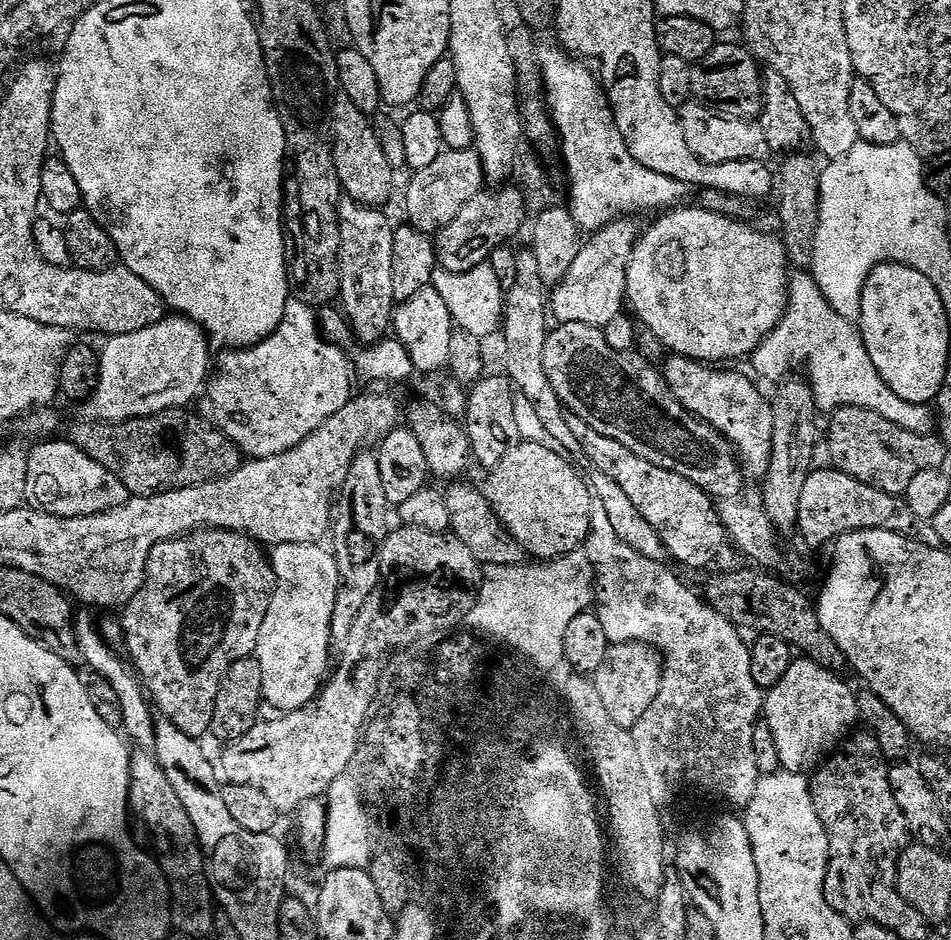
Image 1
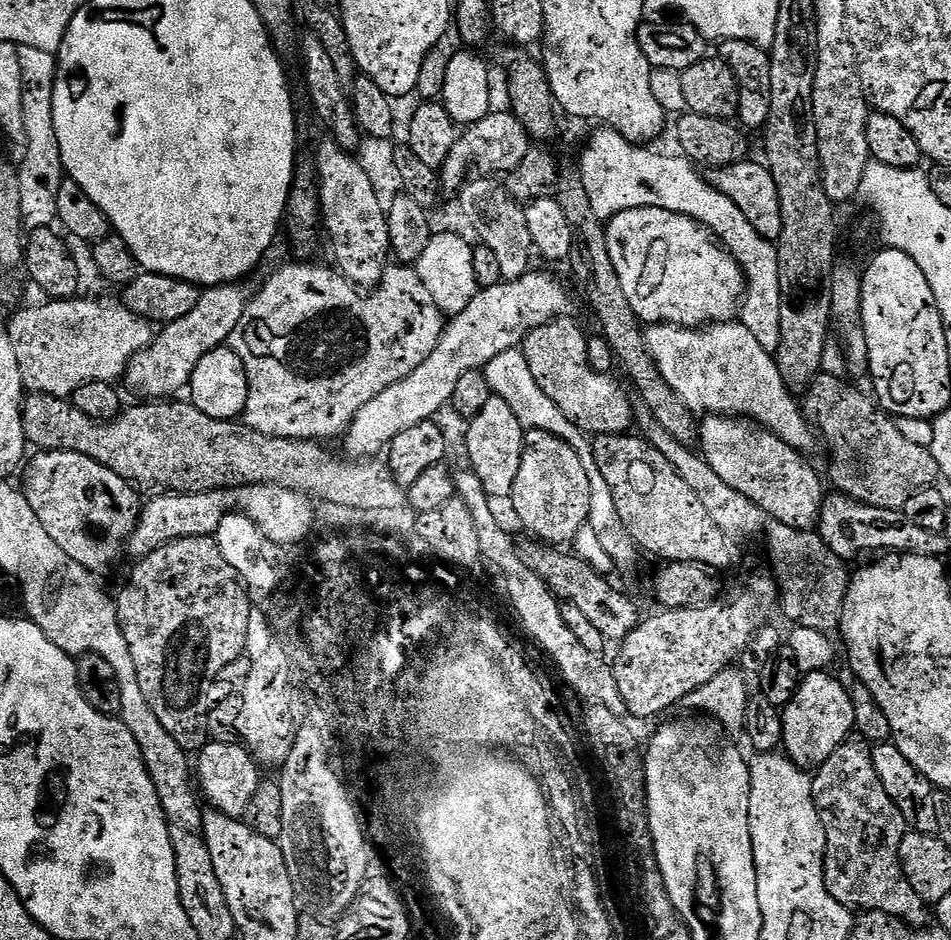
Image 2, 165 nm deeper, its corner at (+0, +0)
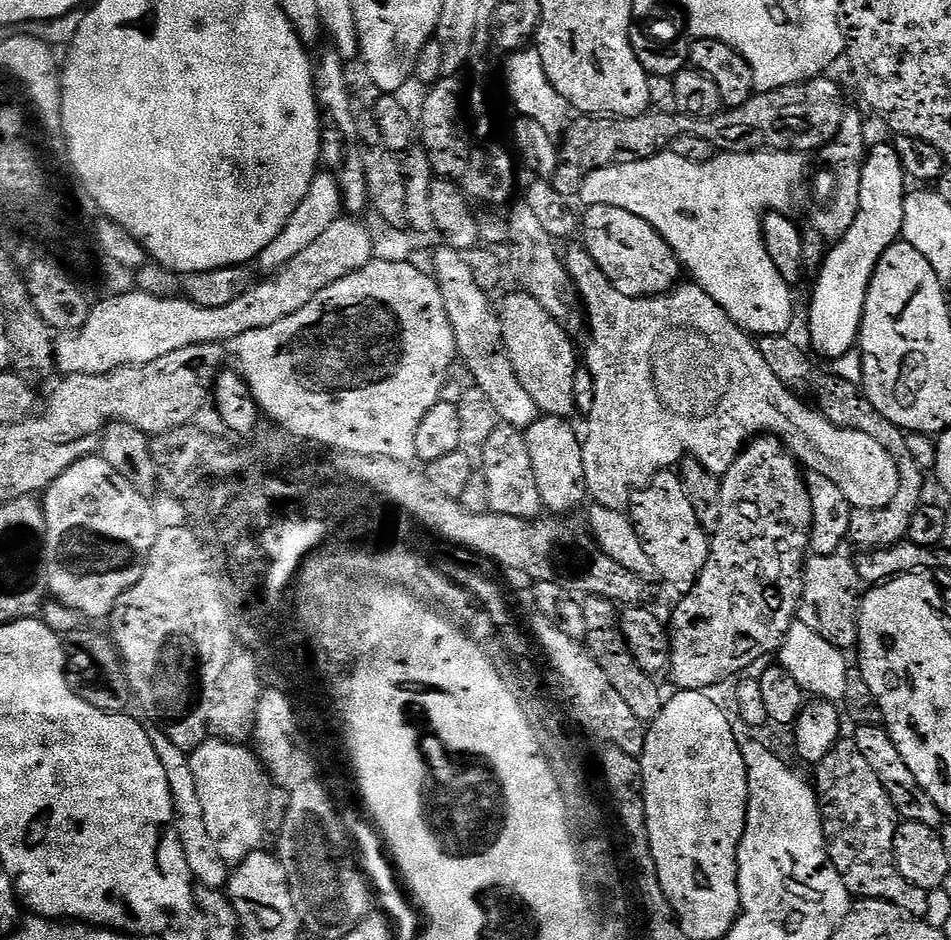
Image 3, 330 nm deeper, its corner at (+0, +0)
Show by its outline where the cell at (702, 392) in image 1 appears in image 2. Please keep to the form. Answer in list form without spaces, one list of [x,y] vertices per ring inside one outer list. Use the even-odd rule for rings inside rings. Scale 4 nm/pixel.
[[[708,414],[700,420],[700,442],[704,460],[738,494],[750,498],[767,516],[791,528],[812,530],[819,525],[826,489],[801,449],[791,448],[755,420],[742,416]]]

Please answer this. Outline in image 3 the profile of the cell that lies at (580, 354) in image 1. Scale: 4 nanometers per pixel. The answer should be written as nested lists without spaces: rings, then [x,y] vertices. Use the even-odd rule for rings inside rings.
[[[519,290],[505,302],[500,317],[500,330],[504,350],[508,354],[508,361],[514,366],[514,374],[518,374],[518,382],[522,382],[522,390],[534,398],[536,408],[546,416],[571,417],[571,412],[576,408],[576,360],[578,364],[578,352],[572,345],[570,337],[564,333],[561,321],[552,316],[538,302],[538,298],[530,298],[530,294]]]

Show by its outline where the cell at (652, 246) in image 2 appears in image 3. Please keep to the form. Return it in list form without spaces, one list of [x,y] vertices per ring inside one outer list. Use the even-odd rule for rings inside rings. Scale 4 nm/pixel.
[[[594,204],[587,211],[582,216],[582,244],[602,274],[606,274],[609,284],[627,296],[662,296],[677,287],[682,276],[681,262],[650,222],[630,214],[628,208]]]

